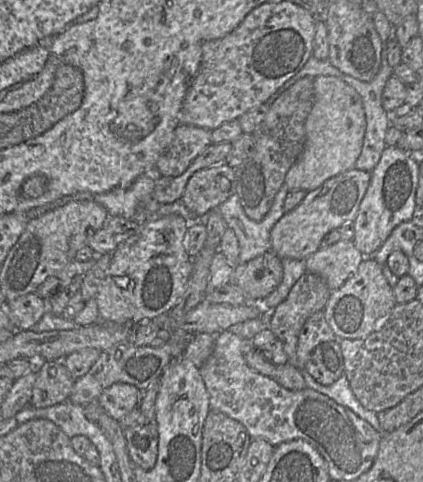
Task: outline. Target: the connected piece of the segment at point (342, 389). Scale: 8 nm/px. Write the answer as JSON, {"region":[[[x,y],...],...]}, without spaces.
{"region":[[[305,368],[300,371],[308,388],[328,396],[341,406],[351,409],[360,418],[370,423],[375,430],[382,432],[377,413],[367,410],[358,401],[350,387],[347,376],[344,373],[333,384],[322,385],[318,383]]]}

